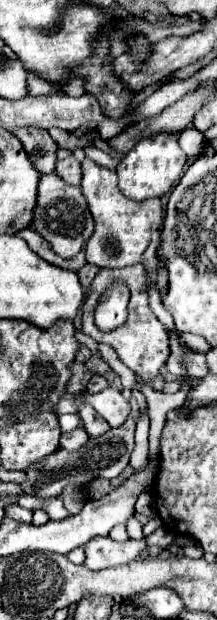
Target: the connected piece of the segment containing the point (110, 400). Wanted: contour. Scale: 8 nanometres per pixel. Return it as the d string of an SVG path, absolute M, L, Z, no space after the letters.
M105 388L97 394L87 394L87 402L93 404L93 408L109 422L111 428L121 426L131 412L129 402L115 388Z

